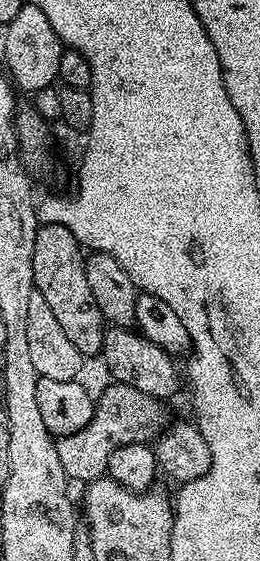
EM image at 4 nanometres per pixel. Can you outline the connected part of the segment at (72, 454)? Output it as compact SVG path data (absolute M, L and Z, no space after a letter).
M109 382L102 390L101 396L96 397L93 405L93 417L83 430L75 434L62 435L56 441L59 459L63 464L68 479L75 482L88 482L97 480L109 471L109 459L115 450L128 444L149 444L154 438L162 435L166 427L166 405L162 401L151 398L147 394L139 394L126 384Z

